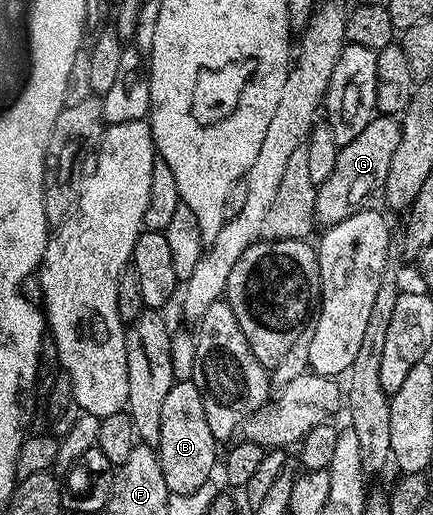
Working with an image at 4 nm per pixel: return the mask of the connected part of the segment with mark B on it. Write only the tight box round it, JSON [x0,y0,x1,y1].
[158,380,218,494]

